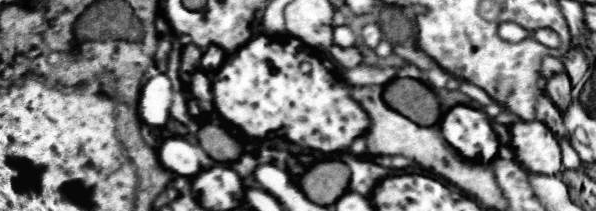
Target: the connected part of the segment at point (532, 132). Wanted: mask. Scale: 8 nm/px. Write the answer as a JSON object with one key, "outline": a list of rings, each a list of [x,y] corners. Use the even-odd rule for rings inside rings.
{"outline":[[[512,122],[508,128],[514,160],[522,168],[536,174],[558,174],[562,170],[558,138],[542,122]]]}

